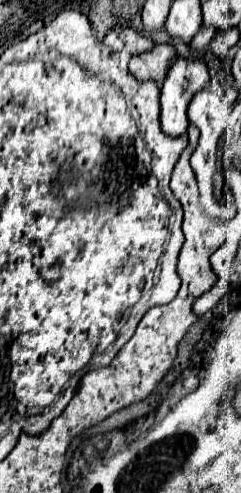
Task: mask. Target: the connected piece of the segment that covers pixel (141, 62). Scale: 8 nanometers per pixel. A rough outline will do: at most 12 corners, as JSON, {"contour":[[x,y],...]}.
{"contour":[[172,45],[130,59],[130,73],[138,81],[162,85],[176,51]]}

